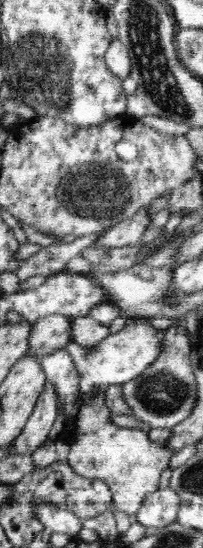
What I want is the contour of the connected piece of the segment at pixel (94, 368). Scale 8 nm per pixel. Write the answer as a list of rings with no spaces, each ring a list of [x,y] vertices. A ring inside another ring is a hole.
[[[147,319],[130,321],[122,330],[110,334],[90,350],[73,340],[66,346],[66,351],[76,367],[76,373],[80,376],[79,385],[82,394],[88,394],[94,386],[122,385],[128,380],[138,378],[160,356],[160,350],[162,350],[162,336]]]

